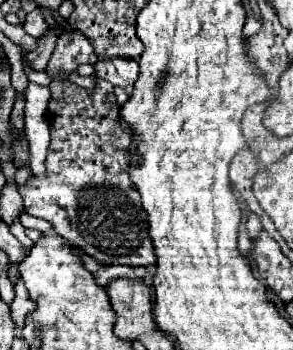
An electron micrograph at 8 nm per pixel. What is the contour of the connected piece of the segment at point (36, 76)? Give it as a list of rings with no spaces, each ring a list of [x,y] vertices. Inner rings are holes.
[[[21,49],[21,56],[22,56],[22,64],[24,72],[30,82],[37,83],[39,85],[45,85],[49,86],[51,79],[49,79],[47,73],[45,71],[43,72],[36,72],[33,70],[29,64],[29,62],[26,60],[26,52]]]

